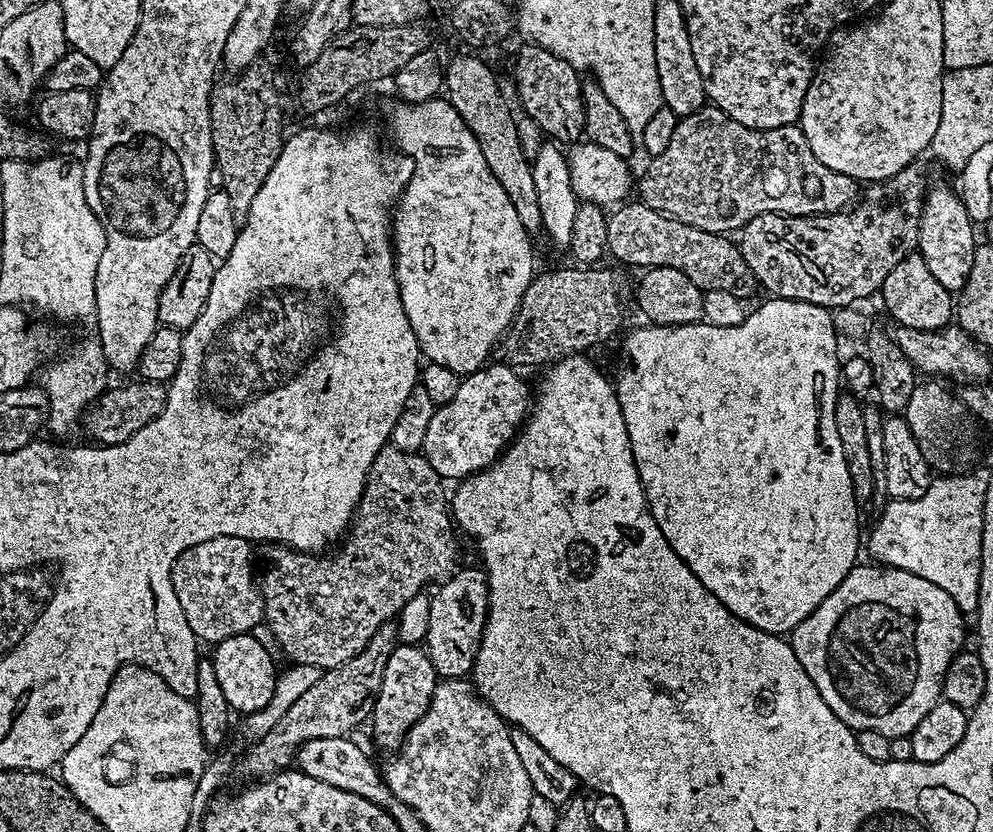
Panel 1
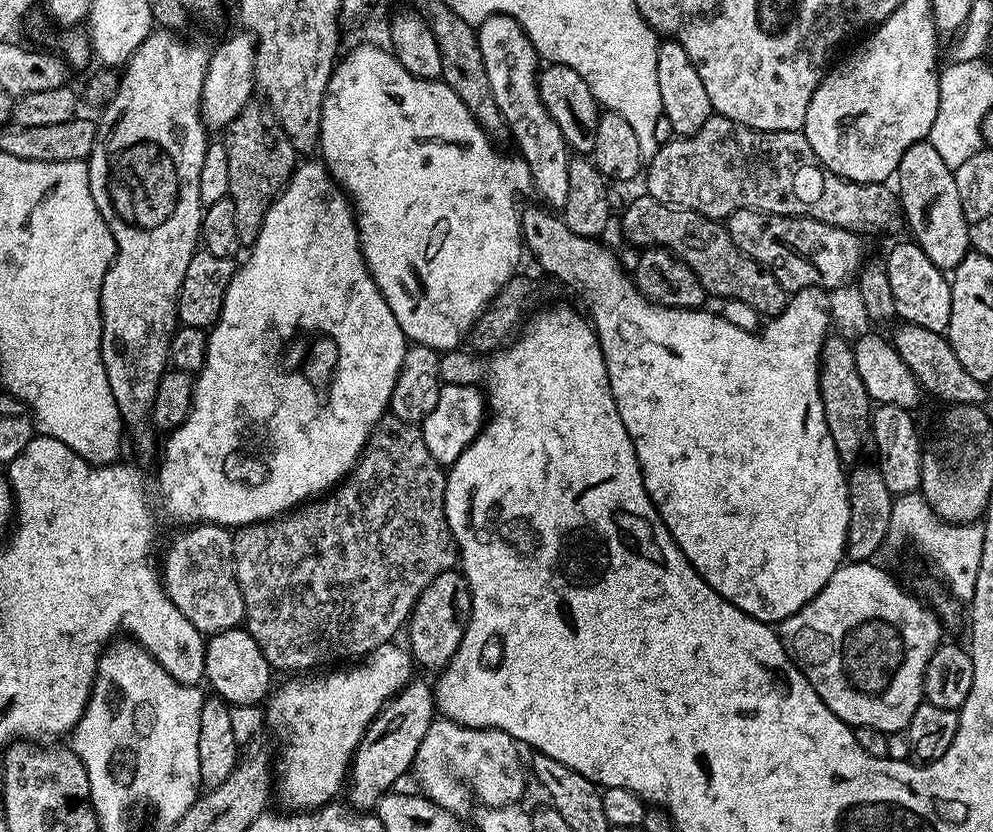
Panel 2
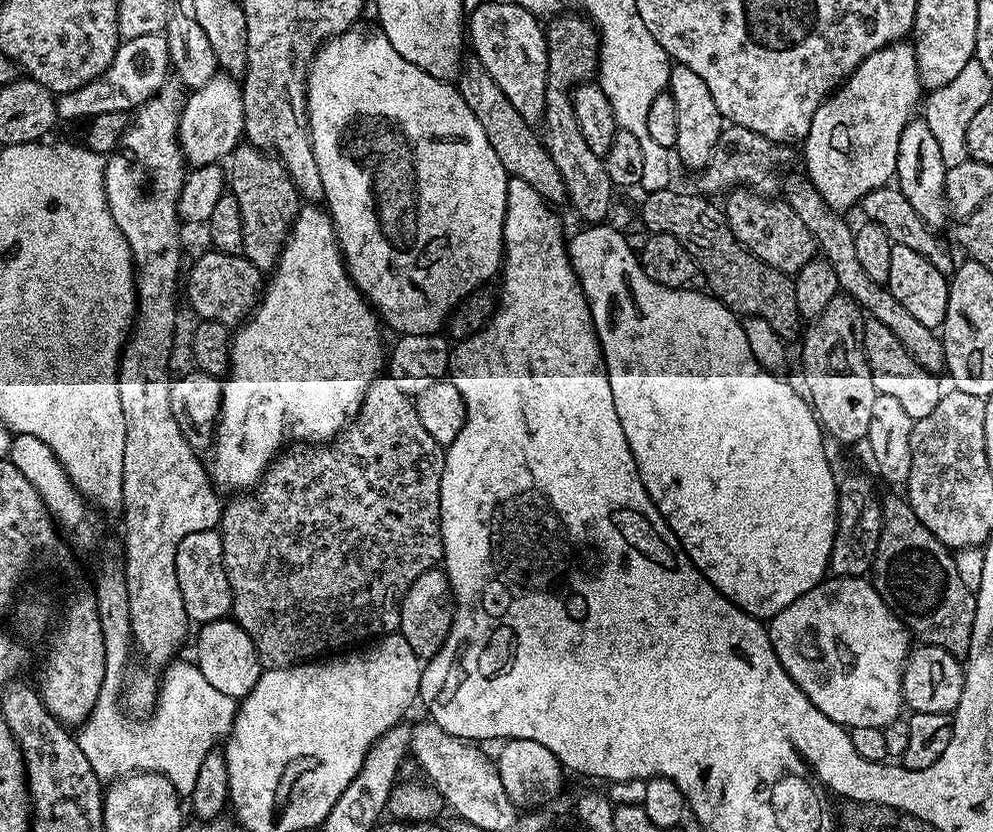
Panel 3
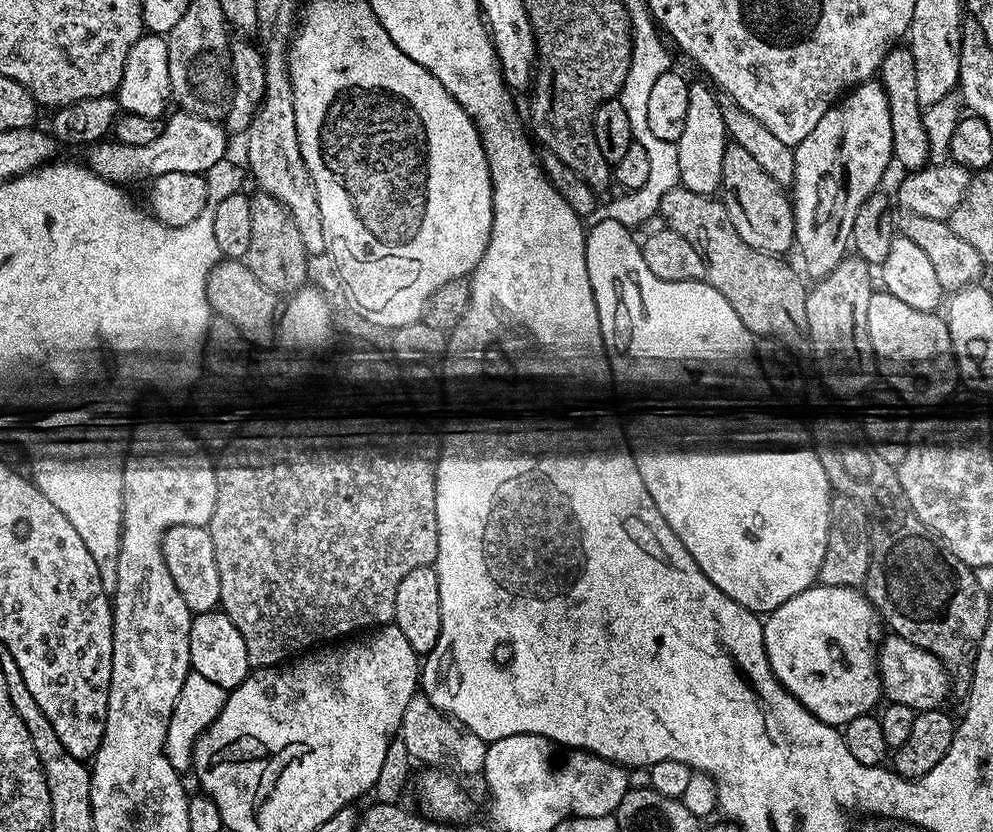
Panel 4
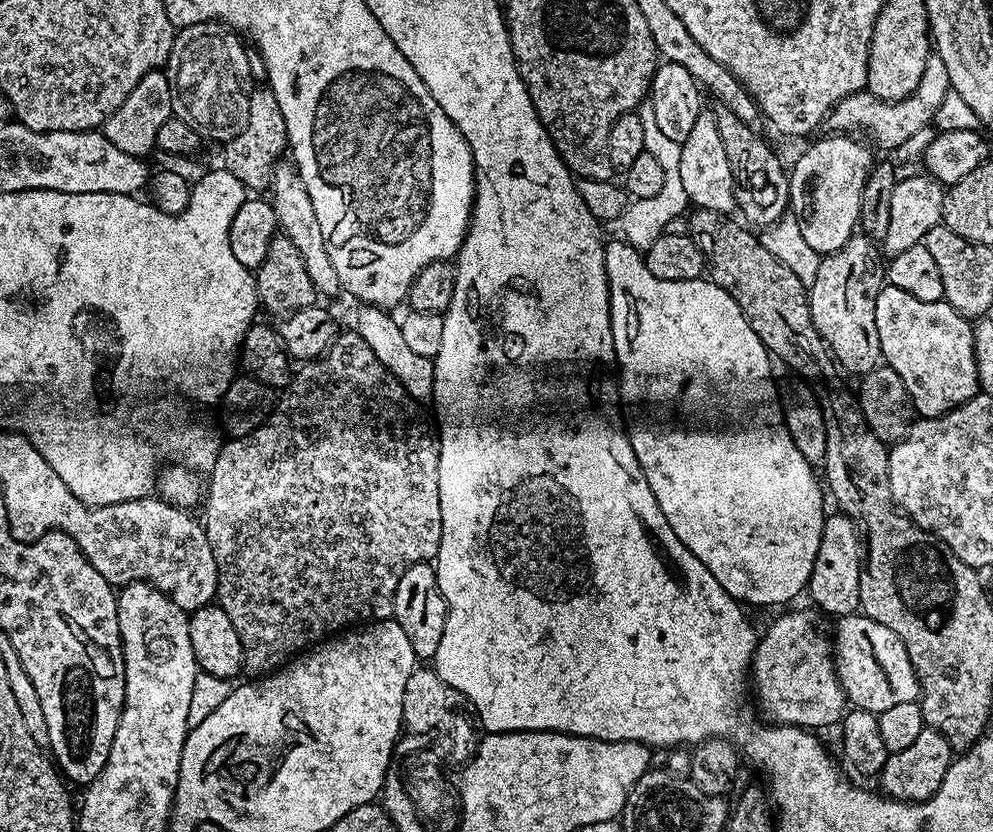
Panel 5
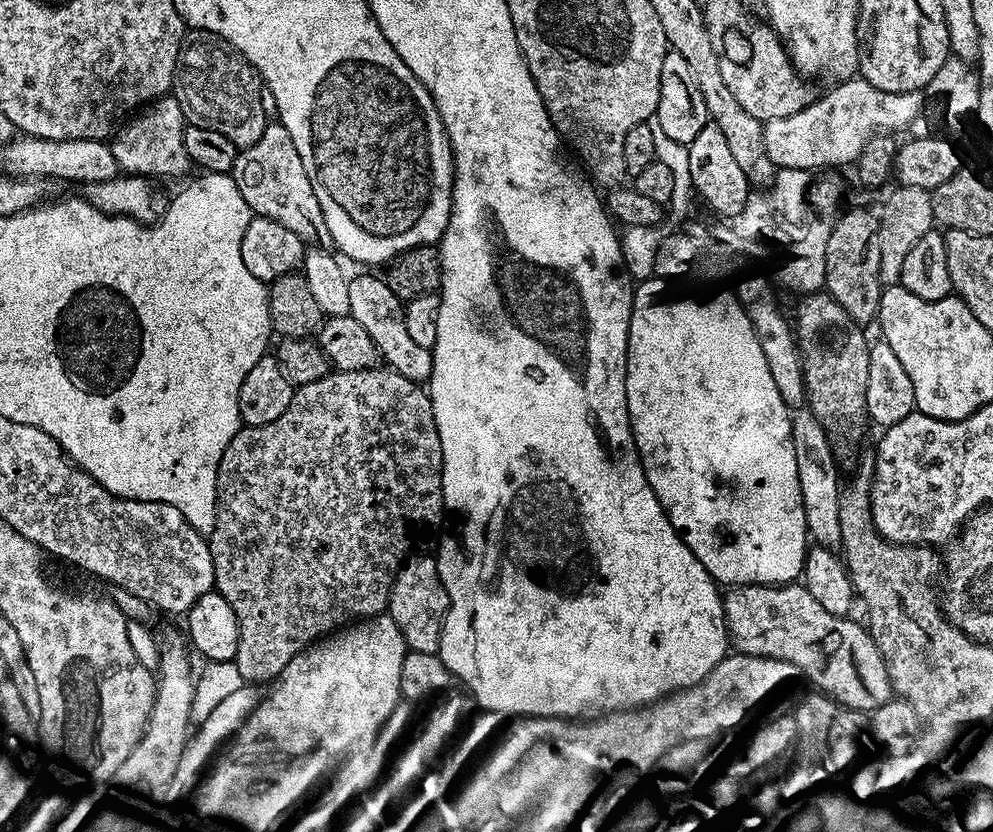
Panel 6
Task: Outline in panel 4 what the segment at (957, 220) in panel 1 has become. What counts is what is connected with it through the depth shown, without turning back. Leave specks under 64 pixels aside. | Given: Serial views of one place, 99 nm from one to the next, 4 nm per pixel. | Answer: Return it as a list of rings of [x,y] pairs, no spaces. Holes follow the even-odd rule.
[[[901,46],[893,47],[884,56],[878,73],[878,83],[884,89],[890,106],[892,127],[892,154],[895,163],[904,167],[905,173],[917,172],[929,165],[930,142],[923,129],[922,106],[918,102],[918,60]]]

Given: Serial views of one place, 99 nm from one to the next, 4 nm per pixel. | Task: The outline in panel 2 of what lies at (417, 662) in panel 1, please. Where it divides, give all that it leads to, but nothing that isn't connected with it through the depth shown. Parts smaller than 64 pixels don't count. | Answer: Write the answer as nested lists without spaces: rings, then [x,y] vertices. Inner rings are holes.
[[[419,678],[409,680],[404,689],[385,704],[382,711],[368,725],[352,758],[346,800],[353,809],[375,809],[381,796],[385,792],[393,791],[394,786],[399,785],[396,783],[404,775],[412,772],[412,763],[418,754],[418,746],[422,746],[422,738],[426,738],[426,730],[430,730],[433,719],[433,685]]]

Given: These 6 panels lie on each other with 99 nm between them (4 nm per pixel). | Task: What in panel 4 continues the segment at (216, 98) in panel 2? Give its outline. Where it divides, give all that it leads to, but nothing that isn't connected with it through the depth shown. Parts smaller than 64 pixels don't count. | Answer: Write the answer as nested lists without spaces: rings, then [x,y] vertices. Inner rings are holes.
[[[176,110],[164,120],[162,134],[154,142],[144,146],[130,146],[119,142],[101,142],[87,149],[87,167],[111,184],[128,186],[131,180],[155,178],[162,174],[181,171],[185,174],[206,174],[214,162],[225,159],[228,136],[224,133],[223,123],[208,120],[205,116],[195,116],[193,112]]]

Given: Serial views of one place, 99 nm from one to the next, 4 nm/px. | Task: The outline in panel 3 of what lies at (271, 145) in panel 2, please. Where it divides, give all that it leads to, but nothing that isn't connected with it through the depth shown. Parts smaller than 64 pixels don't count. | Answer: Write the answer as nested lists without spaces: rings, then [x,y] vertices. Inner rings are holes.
[[[241,142],[231,154],[226,164],[226,184],[230,194],[238,198],[238,206],[242,210],[242,234],[244,235],[243,255],[252,263],[253,269],[271,273],[280,260],[280,249],[286,233],[294,217],[302,207],[302,197],[297,192],[286,166],[279,156],[263,148],[255,148],[253,144]]]

